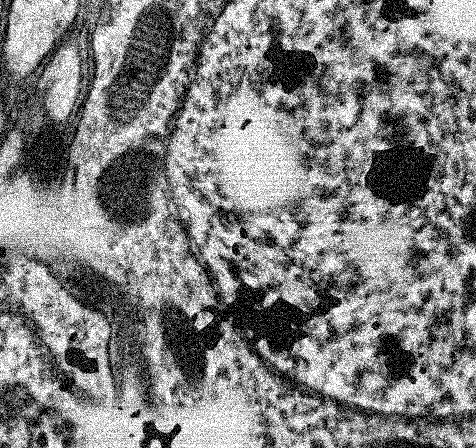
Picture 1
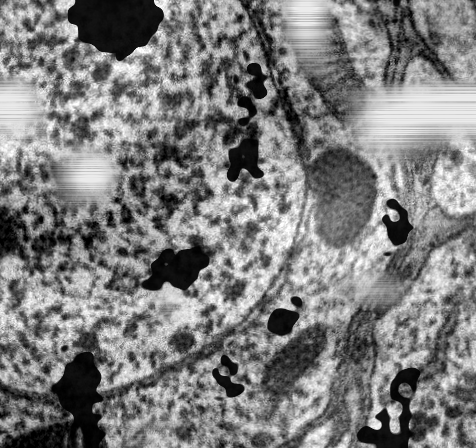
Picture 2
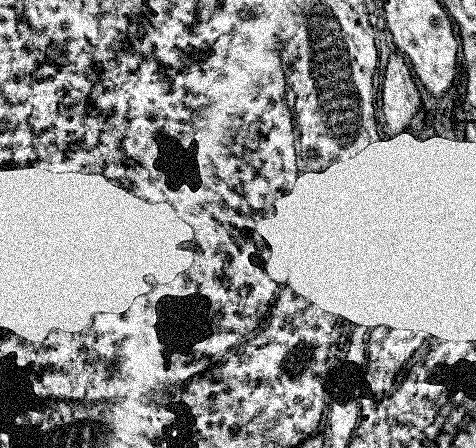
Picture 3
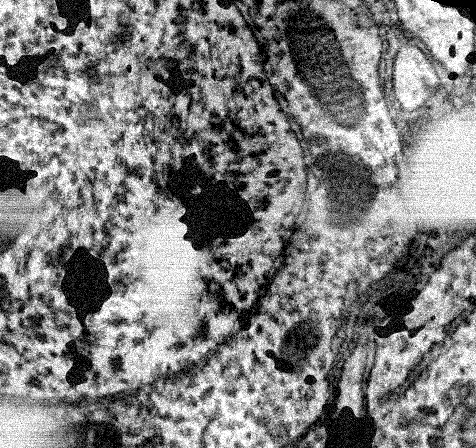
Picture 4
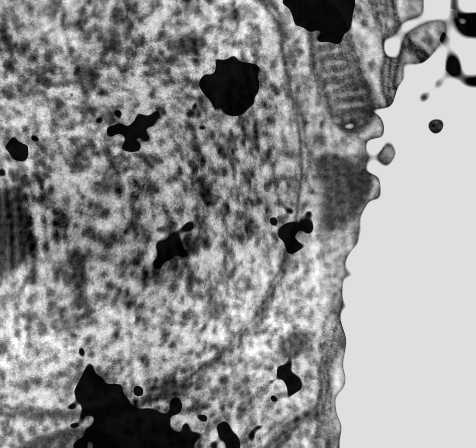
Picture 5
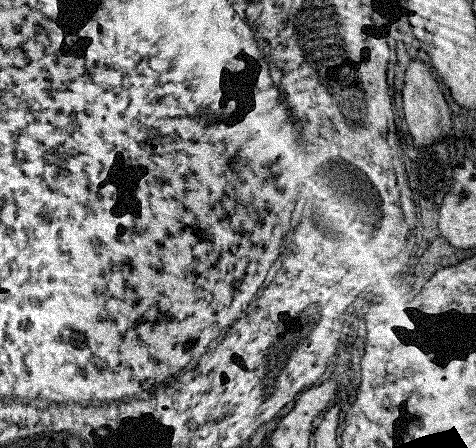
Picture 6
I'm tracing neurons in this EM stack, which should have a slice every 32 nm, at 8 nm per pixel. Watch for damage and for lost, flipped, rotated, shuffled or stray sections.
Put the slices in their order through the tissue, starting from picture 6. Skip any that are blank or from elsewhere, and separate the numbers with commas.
6, 2, 1, 4, 3, 5

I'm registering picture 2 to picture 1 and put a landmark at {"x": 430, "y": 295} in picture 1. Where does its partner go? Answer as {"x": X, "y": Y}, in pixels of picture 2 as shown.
{"x": 54, "y": 305}

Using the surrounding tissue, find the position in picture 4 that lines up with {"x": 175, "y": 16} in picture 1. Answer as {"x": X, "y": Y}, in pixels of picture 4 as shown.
{"x": 284, "y": 17}

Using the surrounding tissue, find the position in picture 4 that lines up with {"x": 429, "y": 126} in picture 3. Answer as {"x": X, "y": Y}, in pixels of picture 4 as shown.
{"x": 445, "y": 96}

